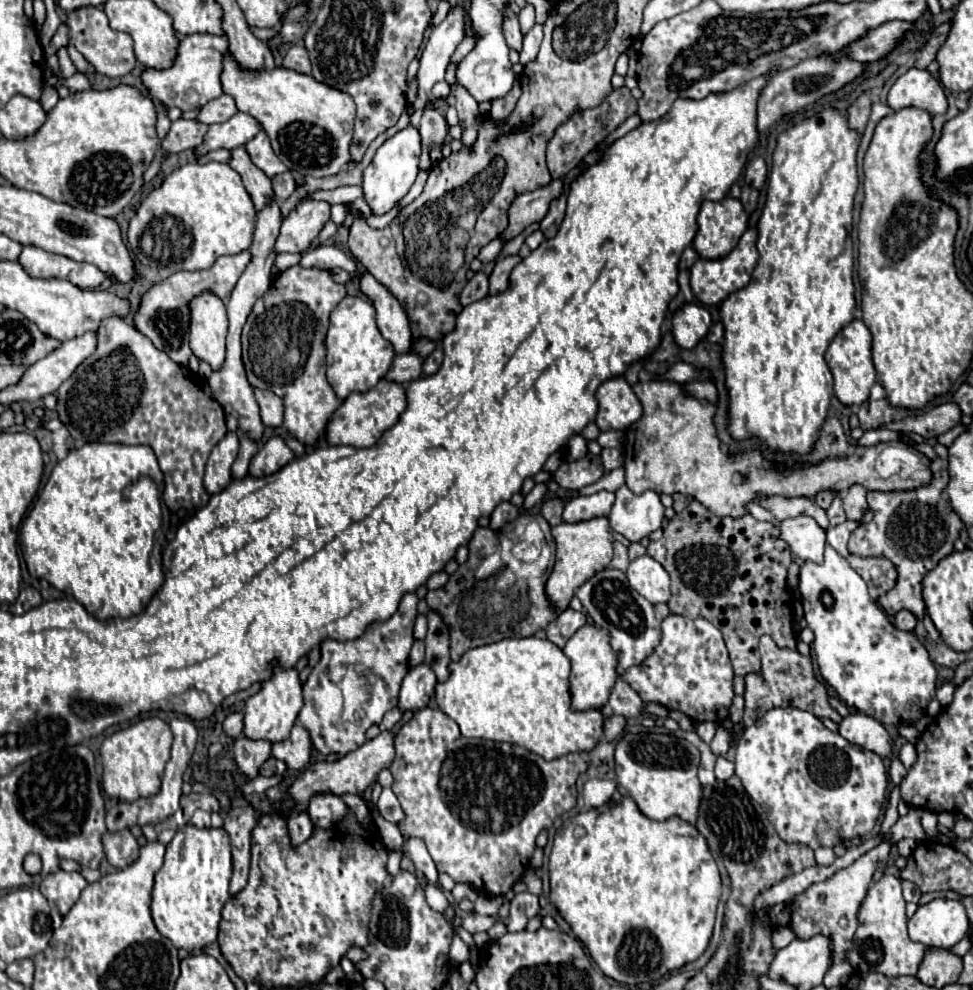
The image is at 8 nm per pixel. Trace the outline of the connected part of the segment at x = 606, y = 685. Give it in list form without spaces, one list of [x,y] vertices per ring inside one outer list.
[[[596,625],[580,627],[564,645],[564,655],[572,661],[570,673],[570,693],[572,693],[572,707],[578,711],[604,707],[608,703],[610,691],[618,679],[618,653],[610,645],[610,633]]]

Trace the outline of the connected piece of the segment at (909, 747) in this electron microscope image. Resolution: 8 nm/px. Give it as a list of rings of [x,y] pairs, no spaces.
[[[905,743],[898,754],[899,759],[902,761],[906,769],[909,769],[916,761],[917,752],[915,745]]]

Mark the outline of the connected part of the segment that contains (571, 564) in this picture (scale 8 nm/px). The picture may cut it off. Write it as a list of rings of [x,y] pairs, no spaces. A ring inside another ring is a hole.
[[[596,517],[590,521],[580,521],[580,523],[560,523],[552,527],[552,537],[556,541],[556,563],[552,567],[552,573],[546,581],[546,595],[550,605],[562,613],[570,599],[574,597],[576,589],[586,583],[594,573],[602,571],[610,559],[612,559],[612,537],[610,537],[610,527],[606,517]]]

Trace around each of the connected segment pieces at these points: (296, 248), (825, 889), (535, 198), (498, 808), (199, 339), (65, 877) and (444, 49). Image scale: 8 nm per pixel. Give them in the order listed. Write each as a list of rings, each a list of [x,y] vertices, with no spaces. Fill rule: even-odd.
[[[318,199],[300,201],[282,221],[274,253],[304,253],[330,217],[330,203]]]
[[[882,841],[880,845],[876,845],[874,849],[864,853],[860,859],[856,859],[850,867],[838,871],[834,877],[830,877],[822,883],[814,883],[808,891],[798,895],[794,899],[796,911],[792,913],[792,921],[790,921],[790,927],[796,931],[796,935],[812,937],[814,933],[822,933],[822,935],[832,937],[832,945],[830,945],[832,953],[848,951],[852,947],[852,937],[854,937],[854,931],[858,925],[856,915],[858,915],[860,903],[864,901],[868,885],[872,883],[874,871],[880,865],[882,851],[884,851],[884,863],[886,863],[888,855],[890,855],[890,847],[892,847],[890,841]]]
[[[562,179],[548,183],[546,187],[540,187],[536,191],[530,193],[522,193],[514,199],[514,205],[510,205],[510,225],[508,229],[502,233],[502,237],[514,239],[516,235],[520,235],[530,223],[534,221],[542,221],[542,217],[546,215],[546,209],[550,207],[550,197],[558,197],[558,193],[562,191]]]
[[[424,707],[424,709],[416,711],[414,717],[412,717],[406,725],[402,725],[402,729],[398,731],[394,743],[396,743],[396,759],[394,759],[394,763],[390,765],[390,773],[392,773],[392,777],[394,777],[392,791],[394,791],[394,795],[398,797],[402,809],[404,809],[404,813],[406,813],[406,819],[404,819],[402,825],[400,825],[402,835],[424,839],[426,849],[428,849],[430,857],[434,859],[438,871],[448,873],[448,875],[454,879],[454,883],[470,883],[470,885],[474,885],[478,893],[488,895],[488,897],[496,897],[496,895],[508,893],[508,891],[512,889],[512,885],[518,881],[518,877],[524,875],[524,871],[528,869],[530,857],[532,857],[532,853],[534,853],[534,849],[536,849],[536,837],[538,837],[538,833],[540,833],[542,829],[546,829],[546,827],[552,827],[552,823],[554,823],[556,817],[560,817],[562,813],[570,811],[570,809],[576,805],[576,797],[578,797],[576,779],[578,779],[580,773],[584,773],[584,771],[588,769],[586,759],[584,759],[582,755],[578,755],[578,753],[570,753],[570,755],[564,755],[564,757],[560,757],[560,759],[546,761],[544,757],[540,757],[540,755],[536,755],[536,753],[532,753],[532,751],[528,751],[528,749],[524,749],[524,747],[520,747],[520,745],[516,745],[516,749],[514,749],[514,745],[510,745],[510,743],[504,743],[504,747],[502,747],[502,743],[488,741],[488,739],[466,739],[466,737],[460,735],[460,729],[458,729],[456,721],[452,721],[452,719],[450,719],[446,713],[442,713],[440,709],[430,709],[430,707]],[[452,807],[466,807],[466,809],[468,809],[468,825],[466,825],[466,821],[462,821],[460,809],[456,809],[456,815],[454,815],[454,809],[452,809]]]
[[[202,291],[190,303],[190,349],[218,369],[226,353],[226,307],[212,291]]]
[[[56,871],[42,879],[40,893],[58,907],[62,915],[70,911],[70,907],[78,901],[82,889],[86,887],[86,879],[80,873],[68,873],[68,871]]]
[[[454,7],[448,13],[448,17],[438,27],[432,29],[432,35],[422,51],[418,69],[418,95],[416,95],[418,113],[412,117],[414,125],[420,123],[422,107],[426,105],[434,83],[444,81],[450,55],[454,53],[454,49],[462,39],[464,39],[464,9]]]

